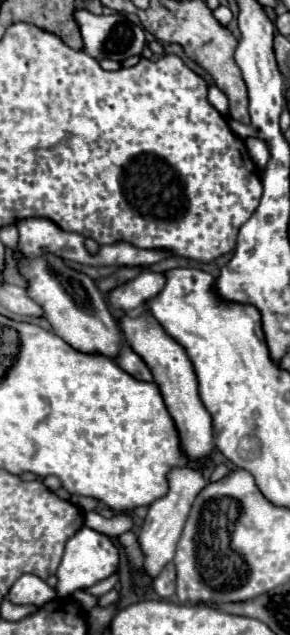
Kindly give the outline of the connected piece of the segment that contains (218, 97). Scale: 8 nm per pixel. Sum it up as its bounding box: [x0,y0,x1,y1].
[209,87,229,117]

